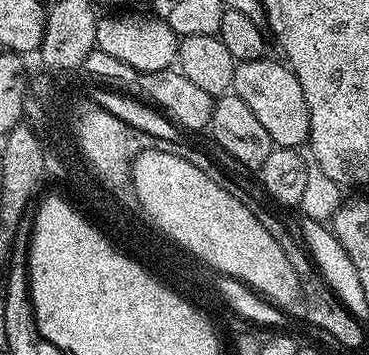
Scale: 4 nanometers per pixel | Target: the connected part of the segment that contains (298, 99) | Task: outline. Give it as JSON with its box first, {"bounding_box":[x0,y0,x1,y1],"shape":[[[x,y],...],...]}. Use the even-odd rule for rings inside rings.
{"bounding_box":[233,58,309,149],"shape":[[[278,58],[254,59],[244,63],[236,62],[233,73],[233,93],[249,105],[249,110],[261,121],[275,147],[289,147],[299,149],[308,142],[309,105],[305,105],[305,93],[301,93],[301,85],[297,81],[295,72],[286,62]]]}

